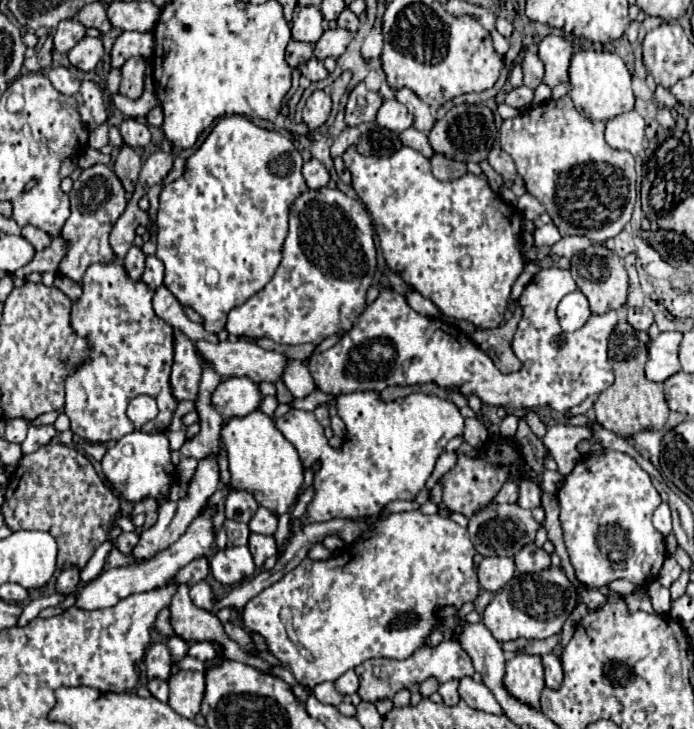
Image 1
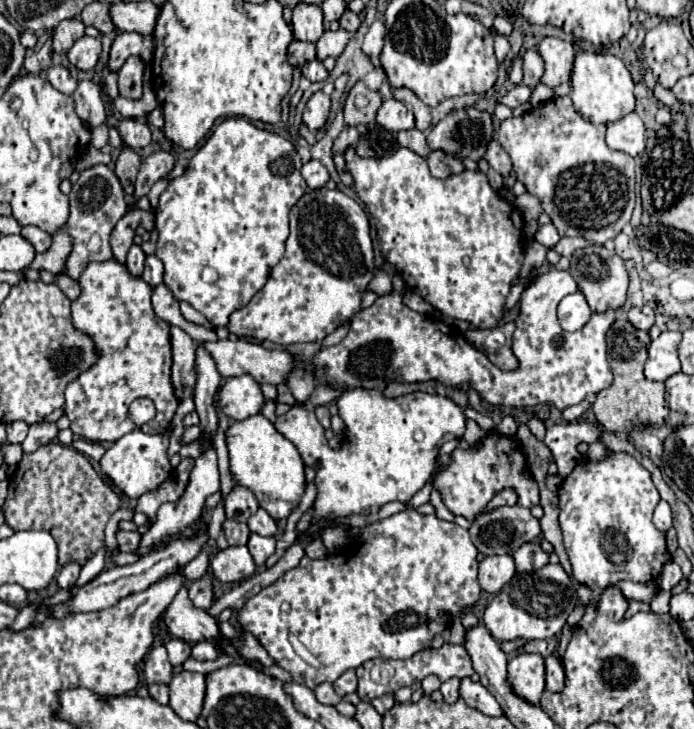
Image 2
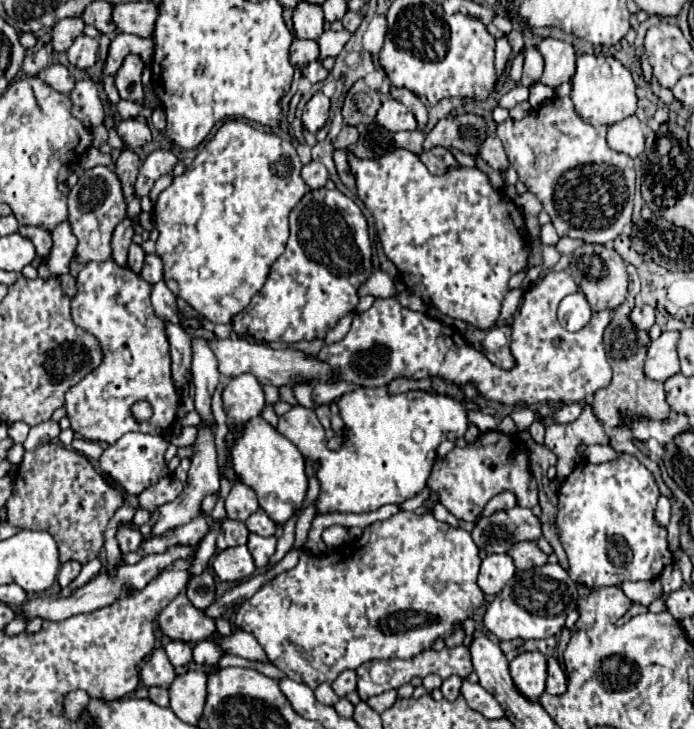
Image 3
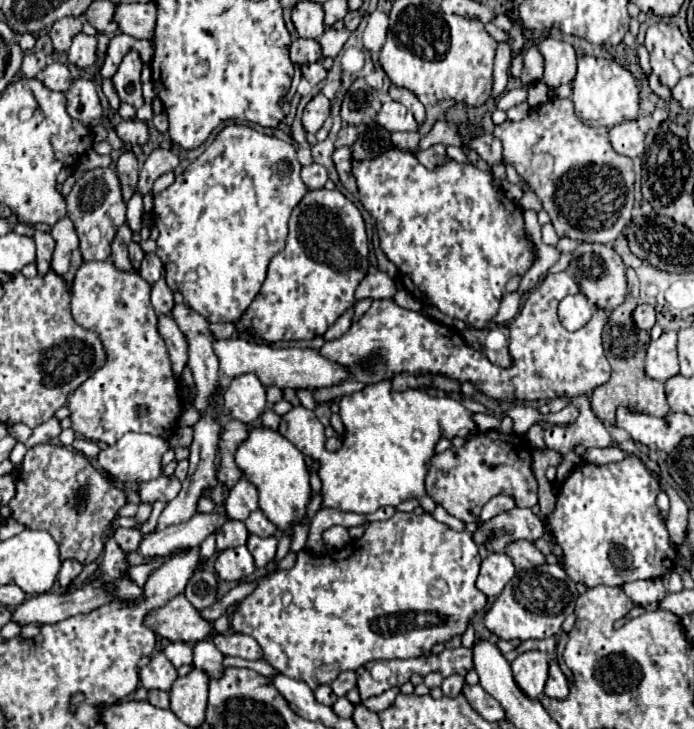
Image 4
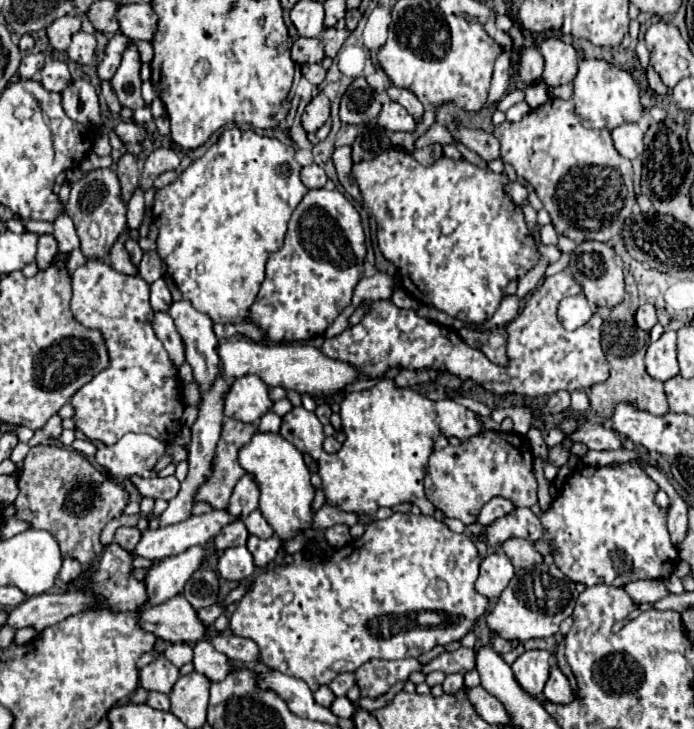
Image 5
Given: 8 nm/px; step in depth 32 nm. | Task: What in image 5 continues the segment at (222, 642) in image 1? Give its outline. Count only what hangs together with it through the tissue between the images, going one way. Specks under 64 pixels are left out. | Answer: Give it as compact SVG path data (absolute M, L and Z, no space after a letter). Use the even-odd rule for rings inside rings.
M182 594L160 606L144 610L140 626L168 642L196 644L206 636L206 624L196 616L196 610Z

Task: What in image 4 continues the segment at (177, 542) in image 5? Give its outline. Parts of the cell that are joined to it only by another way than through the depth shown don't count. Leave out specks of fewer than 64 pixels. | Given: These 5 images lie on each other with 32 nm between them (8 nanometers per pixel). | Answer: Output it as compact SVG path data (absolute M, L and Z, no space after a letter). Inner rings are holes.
M196 514L192 520L184 524L170 526L162 532L150 532L142 538L138 552L148 556L168 556L178 550L188 550L200 546L208 534L222 528L222 524L228 520L228 516L218 514Z

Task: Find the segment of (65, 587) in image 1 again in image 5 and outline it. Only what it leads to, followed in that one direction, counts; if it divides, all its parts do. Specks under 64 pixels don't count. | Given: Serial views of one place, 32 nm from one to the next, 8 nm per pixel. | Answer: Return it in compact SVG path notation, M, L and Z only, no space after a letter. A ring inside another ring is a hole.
M66 558L64 560L64 564L62 564L62 568L60 568L60 580L64 582L64 584L70 584L70 582L74 582L78 576L82 574L82 564L78 562L78 560L74 560L74 558Z

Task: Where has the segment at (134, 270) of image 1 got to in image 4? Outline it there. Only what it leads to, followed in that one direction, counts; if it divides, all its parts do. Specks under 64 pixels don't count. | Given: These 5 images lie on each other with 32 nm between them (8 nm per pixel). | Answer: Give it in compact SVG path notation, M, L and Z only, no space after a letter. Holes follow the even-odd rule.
M130 242L128 250L130 250L130 262L132 262L132 268L138 272L140 262L142 262L142 258L144 258L144 250L142 250L136 242Z

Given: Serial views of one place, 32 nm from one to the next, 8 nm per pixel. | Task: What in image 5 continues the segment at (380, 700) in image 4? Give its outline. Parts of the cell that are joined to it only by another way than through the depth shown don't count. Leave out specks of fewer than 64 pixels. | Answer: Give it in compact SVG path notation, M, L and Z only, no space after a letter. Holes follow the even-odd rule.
M407 681L396 683L387 693L378 698L371 699L368 697L361 697L358 705L360 705L362 709L368 710L369 712L382 708L386 706L398 692L402 691L406 682Z

